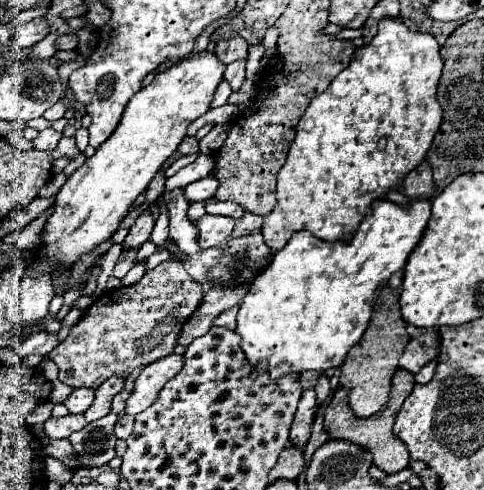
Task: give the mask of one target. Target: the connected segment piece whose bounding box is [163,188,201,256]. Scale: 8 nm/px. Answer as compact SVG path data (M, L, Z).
M181 188L163 194L167 208L169 208L169 236L177 242L177 246L187 254L199 254L201 246L197 244L197 228L187 220L187 206L185 194Z

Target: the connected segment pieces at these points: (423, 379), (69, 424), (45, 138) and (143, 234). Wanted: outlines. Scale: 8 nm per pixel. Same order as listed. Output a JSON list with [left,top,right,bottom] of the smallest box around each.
[[415,358,437,384],[43,414,85,440],[33,128,61,152],[123,212,155,250]]

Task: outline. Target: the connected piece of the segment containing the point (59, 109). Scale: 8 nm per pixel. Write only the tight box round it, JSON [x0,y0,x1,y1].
[43,102,69,122]

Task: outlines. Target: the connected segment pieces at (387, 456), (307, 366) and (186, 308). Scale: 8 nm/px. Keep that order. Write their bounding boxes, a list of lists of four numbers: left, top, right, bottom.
[[323,368,415,474],[235,198,429,378],[49,260,203,388]]

